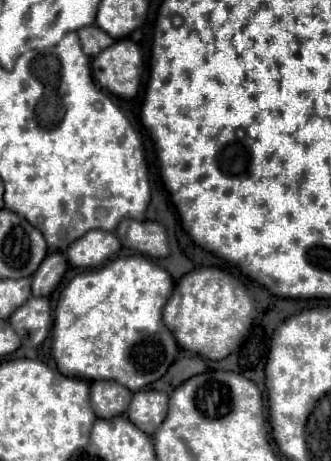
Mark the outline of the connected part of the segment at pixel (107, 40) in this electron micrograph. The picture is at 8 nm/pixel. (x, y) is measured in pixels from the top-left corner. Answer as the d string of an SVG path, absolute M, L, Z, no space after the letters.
M94 24L92 26L86 26L86 28L80 28L78 30L78 36L80 36L80 42L82 42L82 48L88 56L96 56L100 50L108 48L114 40L100 28L96 28Z

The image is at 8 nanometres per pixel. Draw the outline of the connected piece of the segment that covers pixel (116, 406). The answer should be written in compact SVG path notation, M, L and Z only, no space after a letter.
M110 380L92 382L90 388L90 404L98 418L114 418L126 412L128 400L132 398L132 392L128 388Z

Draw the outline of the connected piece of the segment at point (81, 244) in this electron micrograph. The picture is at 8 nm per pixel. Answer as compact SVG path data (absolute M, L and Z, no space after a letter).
M90 230L68 248L66 258L76 268L94 268L112 258L118 250L120 242L114 232Z

